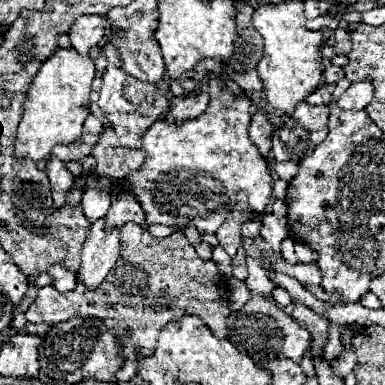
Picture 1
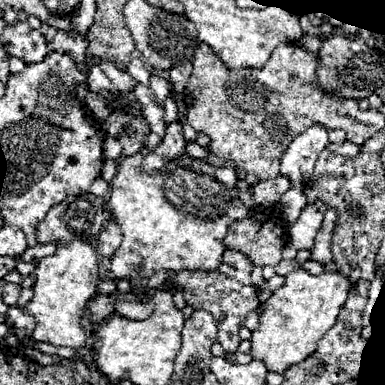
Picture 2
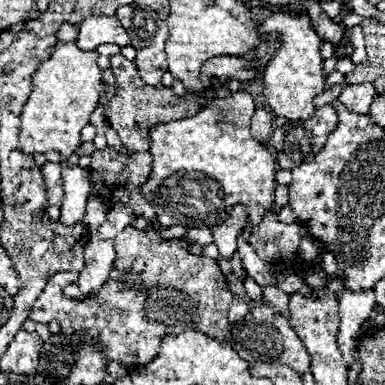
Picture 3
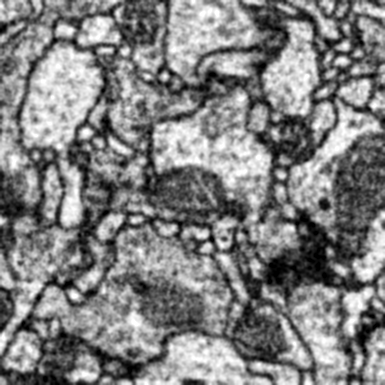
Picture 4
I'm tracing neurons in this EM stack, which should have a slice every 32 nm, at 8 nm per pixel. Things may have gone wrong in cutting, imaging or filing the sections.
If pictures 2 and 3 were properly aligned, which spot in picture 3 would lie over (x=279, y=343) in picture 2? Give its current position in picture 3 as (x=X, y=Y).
(x=70, y=73)

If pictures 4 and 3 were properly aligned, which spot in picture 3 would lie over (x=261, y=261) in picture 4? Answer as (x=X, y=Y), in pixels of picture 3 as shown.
(x=262, y=265)

